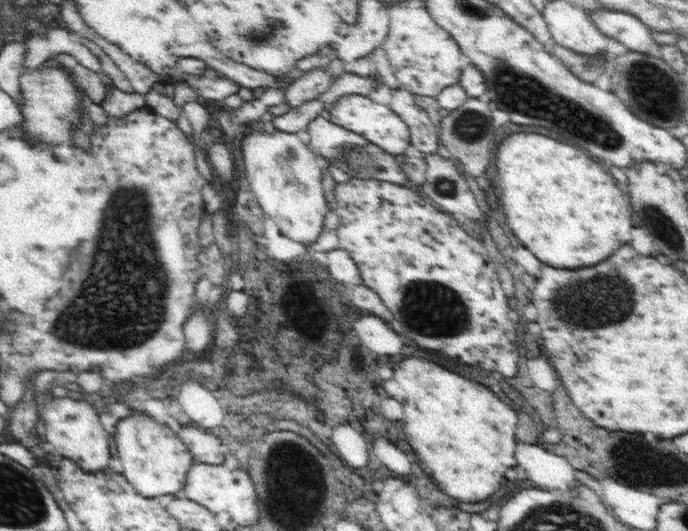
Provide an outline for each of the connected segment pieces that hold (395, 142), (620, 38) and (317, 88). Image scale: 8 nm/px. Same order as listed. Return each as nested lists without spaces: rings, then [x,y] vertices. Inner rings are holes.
[[[349,94],[340,97],[330,110],[331,121],[346,130],[352,130],[363,136],[368,142],[375,144],[388,155],[402,155],[411,144],[411,134],[408,125],[389,107],[389,105],[374,102],[368,96]]]
[[[594,9],[590,11],[590,18],[595,24],[595,27],[600,30],[602,34],[610,38],[614,38],[621,44],[629,46],[630,50],[636,51],[639,53],[656,53],[659,45],[655,43],[652,38],[654,30],[650,30],[641,20],[638,20],[635,16],[628,14],[626,12],[613,11],[612,9]]]
[[[312,68],[309,72],[304,72],[285,90],[285,102],[290,109],[302,106],[304,102],[314,100],[323,92],[326,92],[334,78],[325,68]]]

